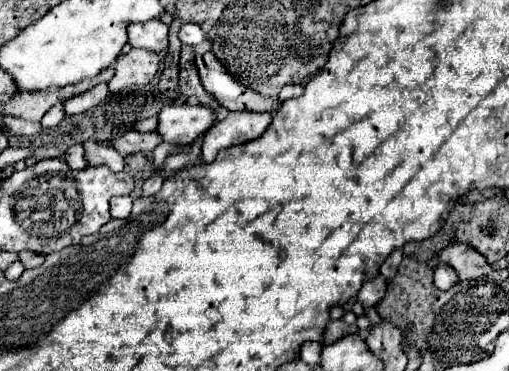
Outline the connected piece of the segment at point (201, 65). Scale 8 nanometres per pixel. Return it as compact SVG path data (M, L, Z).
M212 52L196 54L196 68L206 92L210 92L224 108L228 110L250 110L250 112L266 112L276 110L278 98L264 98L258 92L238 84L226 68L212 56Z

